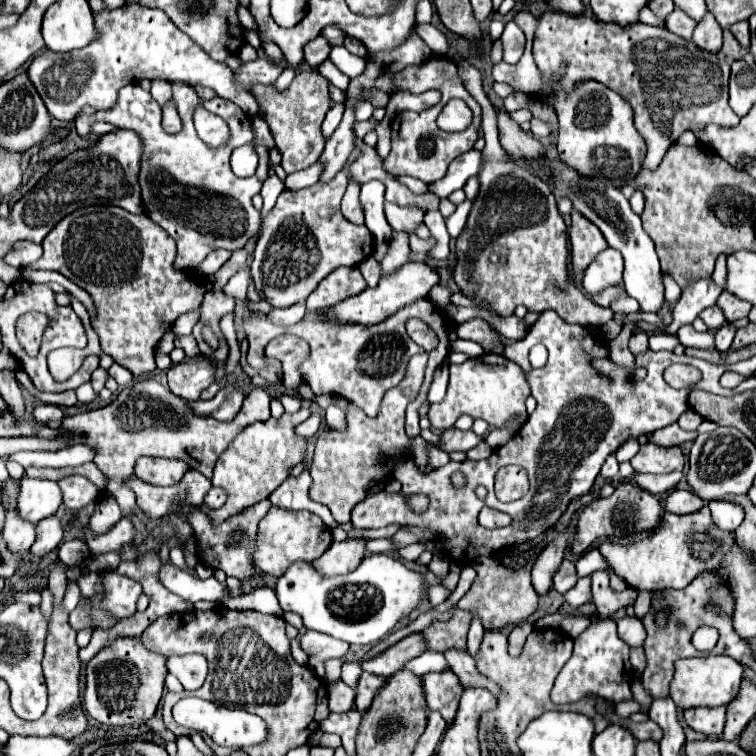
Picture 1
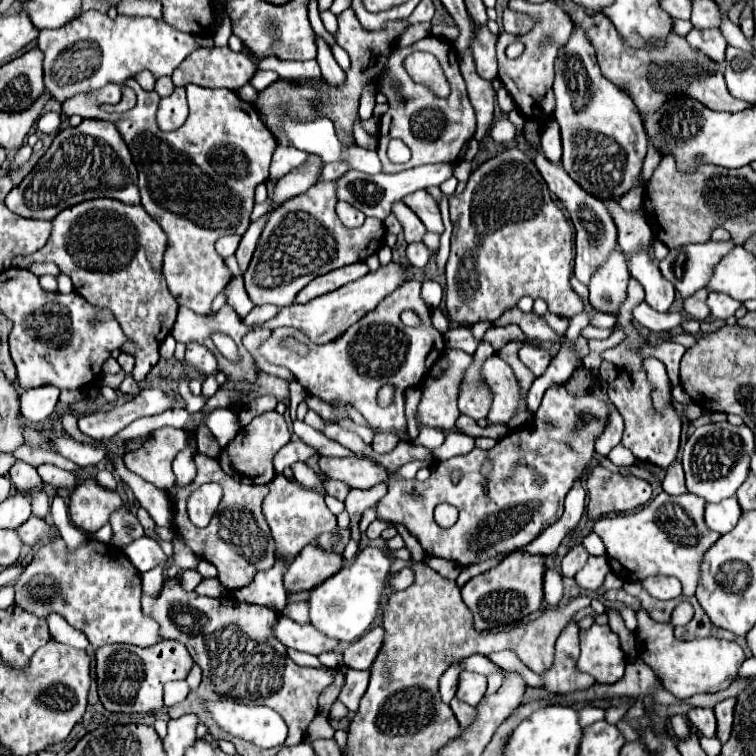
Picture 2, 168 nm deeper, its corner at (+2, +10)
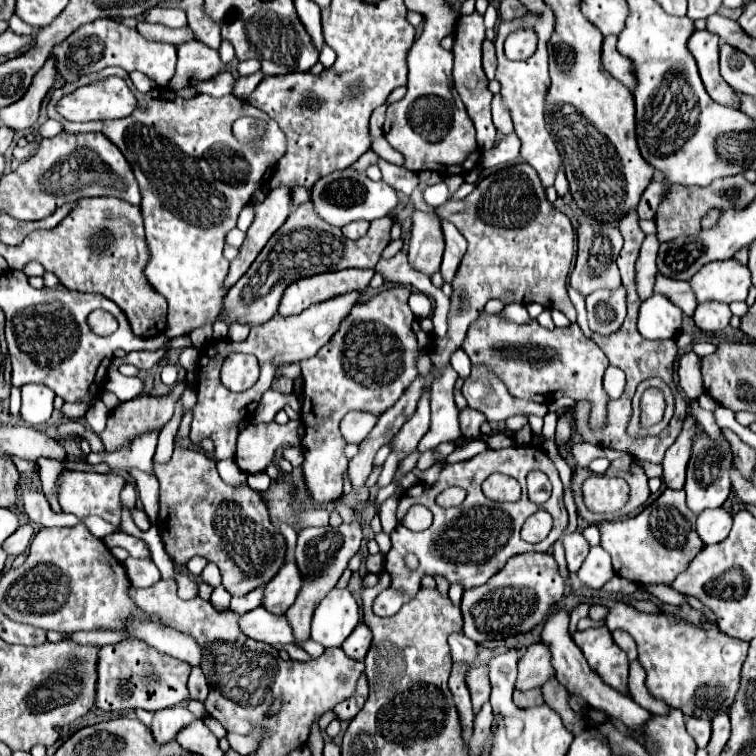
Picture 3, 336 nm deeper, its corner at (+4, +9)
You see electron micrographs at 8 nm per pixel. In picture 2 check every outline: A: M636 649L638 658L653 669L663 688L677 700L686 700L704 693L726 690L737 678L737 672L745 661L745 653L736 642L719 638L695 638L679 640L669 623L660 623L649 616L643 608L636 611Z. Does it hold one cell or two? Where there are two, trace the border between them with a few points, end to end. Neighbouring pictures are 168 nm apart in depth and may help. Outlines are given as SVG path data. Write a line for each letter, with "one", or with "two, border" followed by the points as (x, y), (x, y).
A: one

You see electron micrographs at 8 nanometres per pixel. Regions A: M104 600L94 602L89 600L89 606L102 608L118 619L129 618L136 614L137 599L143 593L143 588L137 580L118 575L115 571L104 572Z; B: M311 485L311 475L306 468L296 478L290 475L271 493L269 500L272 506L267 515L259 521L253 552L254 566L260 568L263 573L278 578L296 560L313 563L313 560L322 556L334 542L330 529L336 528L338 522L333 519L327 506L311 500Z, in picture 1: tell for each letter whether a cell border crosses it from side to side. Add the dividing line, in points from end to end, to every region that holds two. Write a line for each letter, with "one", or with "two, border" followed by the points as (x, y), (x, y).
A: one
B: two, border (272, 506), (277, 505), (285, 509), (294, 510), (307, 509), (314, 513), (329, 529)

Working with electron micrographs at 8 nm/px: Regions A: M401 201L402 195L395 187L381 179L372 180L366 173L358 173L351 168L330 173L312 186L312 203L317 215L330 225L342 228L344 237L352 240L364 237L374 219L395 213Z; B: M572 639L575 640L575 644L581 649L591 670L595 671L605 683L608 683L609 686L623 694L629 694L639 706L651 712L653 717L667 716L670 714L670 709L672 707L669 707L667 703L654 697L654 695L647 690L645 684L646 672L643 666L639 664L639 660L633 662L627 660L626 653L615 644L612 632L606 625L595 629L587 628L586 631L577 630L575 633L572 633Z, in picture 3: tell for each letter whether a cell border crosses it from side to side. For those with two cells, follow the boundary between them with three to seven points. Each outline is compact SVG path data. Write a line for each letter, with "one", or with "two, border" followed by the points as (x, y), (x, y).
A: two, border (370, 221), (353, 219), (341, 227)
B: two, border (630, 662), (627, 672), (628, 693)

